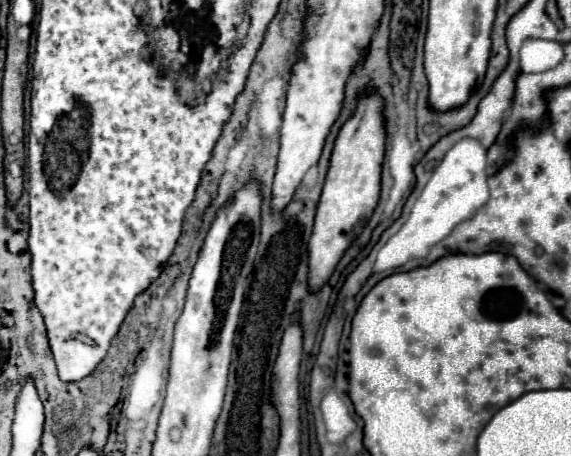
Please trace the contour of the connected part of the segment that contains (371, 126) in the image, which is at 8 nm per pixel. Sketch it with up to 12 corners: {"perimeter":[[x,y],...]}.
{"perimeter":[[382,97],[340,129],[312,237],[320,291],[380,197]]}

